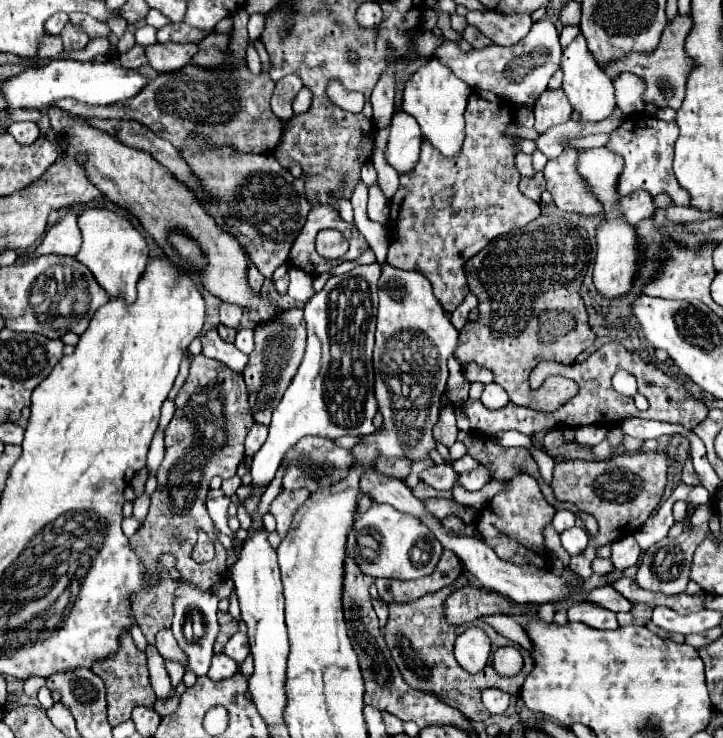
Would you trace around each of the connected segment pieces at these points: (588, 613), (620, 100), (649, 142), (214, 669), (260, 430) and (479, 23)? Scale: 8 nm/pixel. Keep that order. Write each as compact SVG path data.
M575 602L567 608L567 620L581 622L581 624L587 624L587 626L599 628L599 630L619 628L615 612L609 612L609 610L599 608L595 604L583 604L583 602Z
M625 72L621 74L615 82L615 98L617 98L617 106L625 112L625 114L641 114L645 104L641 100L643 92L645 92L645 84L643 80L639 80L637 76Z
M645 114L645 126L641 126L637 116L627 116L627 120L623 122L623 126L619 126L615 132L611 132L611 140L609 140L609 150L621 154L625 158L625 170L619 178L619 194L627 196L629 192L635 190L647 190L651 196L657 196L659 192L669 192L675 204L681 206L689 206L691 198L689 194L677 184L675 176L673 176L673 146L675 140L679 136L679 128L675 122L663 122L657 118L651 118Z
M215 654L213 656L213 664L211 664L207 676L213 678L213 680L223 680L223 678L231 678L233 674L237 674L237 670L239 670L237 662L233 662L229 656Z
M253 424L253 428L249 430L249 434L245 438L247 456L255 456L259 452L259 448L265 444L265 440L267 440L267 426Z
M495 10L489 12L467 12L467 22L477 26L487 38L493 40L497 46L513 46L517 44L531 28L531 16L517 14L517 16L503 16Z

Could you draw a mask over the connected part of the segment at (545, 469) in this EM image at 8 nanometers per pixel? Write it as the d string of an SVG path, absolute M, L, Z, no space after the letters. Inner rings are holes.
M533 448L531 452L533 452L533 458L535 458L535 462L539 464L541 478L545 480L545 484L549 484L549 482L551 482L553 468L555 468L555 462L553 462L553 458L551 458L551 456L547 456L547 454L545 454L543 450L539 450L539 448Z

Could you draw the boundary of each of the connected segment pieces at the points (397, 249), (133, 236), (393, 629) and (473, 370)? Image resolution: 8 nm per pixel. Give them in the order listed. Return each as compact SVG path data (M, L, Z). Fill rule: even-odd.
M473 90L469 94L465 122L467 122L467 136L465 136L463 152L457 158L441 156L441 152L437 152L427 140L423 140L421 158L417 166L413 168L413 172L401 174L401 192L393 196L391 216L389 216L389 228L393 236L391 236L387 262L401 270L421 272L433 284L435 298L449 314L463 302L463 298L469 292L467 276L465 276L465 260L481 252L483 246L493 238L497 238L499 234L507 234L515 228L523 228L541 214L539 204L529 200L517 188L521 174L515 168L515 156L519 154L515 144L519 142L519 138L507 134L509 124L515 122L513 106L493 96L493 92Z
M107 208L85 210L79 216L79 230L83 234L83 246L77 254L77 260L93 272L95 280L109 294L109 298L123 298L127 304L133 304L137 298L135 284L145 272L149 260L149 248L143 234L135 230L127 218Z
M461 574L451 586L447 586L439 592L427 594L421 600L415 600L415 602L409 602L409 604L391 604L389 606L389 622L383 628L383 636L385 636L385 642L391 650L391 654L393 654L395 664L401 670L403 680L411 688L435 694L437 698L441 698L441 702L457 708L471 722L483 722L483 720L487 720L489 714L487 714L487 710L481 702L481 690L485 690L487 686L497 686L497 688L507 688L513 696L517 696L523 682L525 682L525 676L533 668L533 658L525 648L519 648L515 642L497 634L489 624L485 624L485 626L481 622L473 622L473 624L465 624L465 626L447 624L447 620L445 620L445 600L449 598L449 594L465 588L467 584L469 584L467 576ZM427 604L429 604L429 608L427 608ZM469 626L481 626L485 632L491 632L491 652L495 652L501 646L515 646L523 654L523 670L519 674L507 678L507 676L499 676L489 662L485 666L485 670L481 670L479 674L465 672L453 656L453 644L455 644L455 638L461 632L465 632Z
M465 364L463 366L463 374L465 374L465 378L469 382L483 382L483 384L493 382L493 374L487 368L481 368L477 364Z

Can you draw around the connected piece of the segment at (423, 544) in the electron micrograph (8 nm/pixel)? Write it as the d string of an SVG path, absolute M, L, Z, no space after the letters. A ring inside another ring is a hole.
M374 503L361 518L355 520L353 528L349 530L347 536L347 554L355 558L359 568L373 576L373 578L395 578L395 580L417 580L423 576L429 576L439 558L441 558L441 544L429 530L429 526L421 524L415 516L397 512L389 504ZM421 548L429 552L429 562L427 566L413 566L411 562L411 550Z

